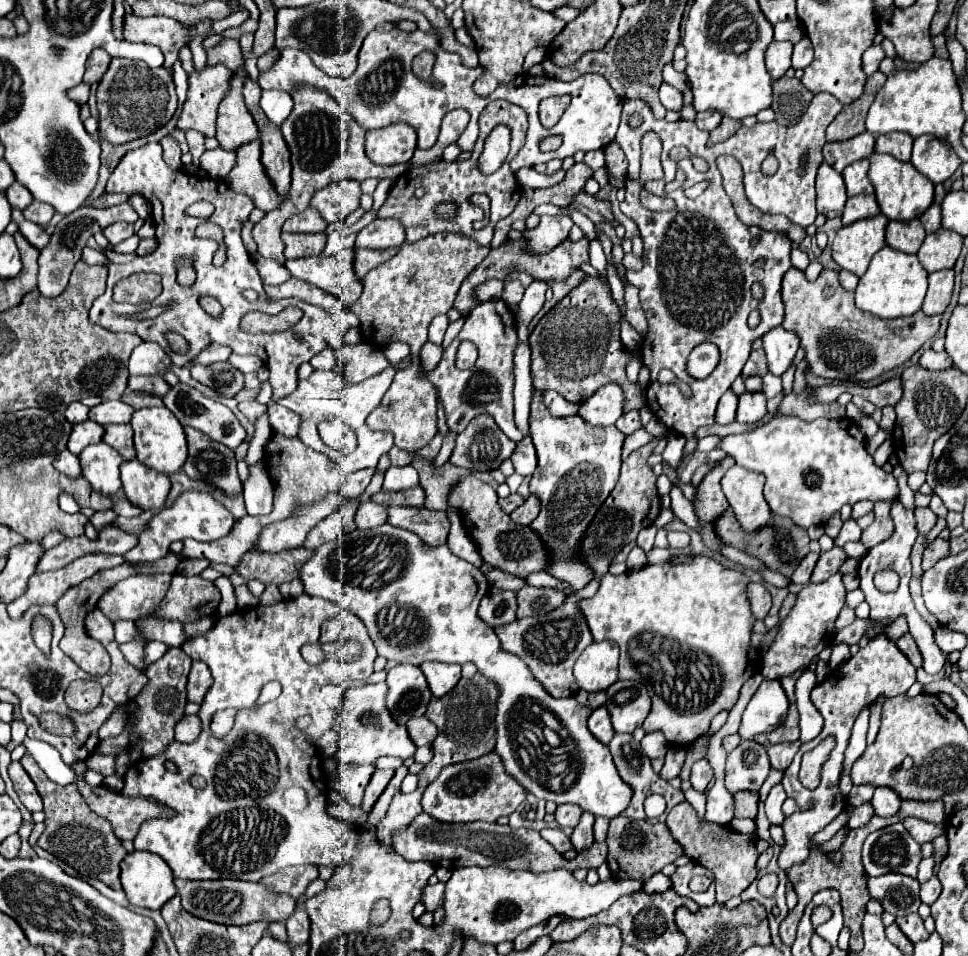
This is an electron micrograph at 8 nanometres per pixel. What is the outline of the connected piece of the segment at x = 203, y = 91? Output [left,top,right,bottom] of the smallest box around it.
[177,72,233,136]

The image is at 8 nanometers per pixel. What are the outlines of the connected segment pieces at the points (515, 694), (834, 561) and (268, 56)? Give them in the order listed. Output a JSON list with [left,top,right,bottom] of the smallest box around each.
[[299,524,631,818],[811,546,847,582],[257,48,279,71]]

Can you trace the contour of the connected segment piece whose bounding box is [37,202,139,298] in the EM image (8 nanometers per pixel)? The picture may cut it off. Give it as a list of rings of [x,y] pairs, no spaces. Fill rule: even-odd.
[[[129,202],[119,204],[119,206],[111,206],[111,208],[77,208],[75,212],[63,216],[63,220],[55,226],[51,240],[47,244],[47,248],[41,248],[39,254],[39,284],[37,290],[47,296],[47,298],[55,298],[59,296],[59,292],[63,292],[63,288],[67,286],[67,280],[71,276],[71,270],[75,266],[75,262],[81,258],[81,250],[85,248],[85,242],[89,236],[95,236],[97,232],[101,232],[105,226],[115,224],[115,222],[135,222],[139,216],[135,212],[135,208],[131,208]]]

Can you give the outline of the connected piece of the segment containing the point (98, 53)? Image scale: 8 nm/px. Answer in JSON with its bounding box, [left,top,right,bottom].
[83,48,111,84]

